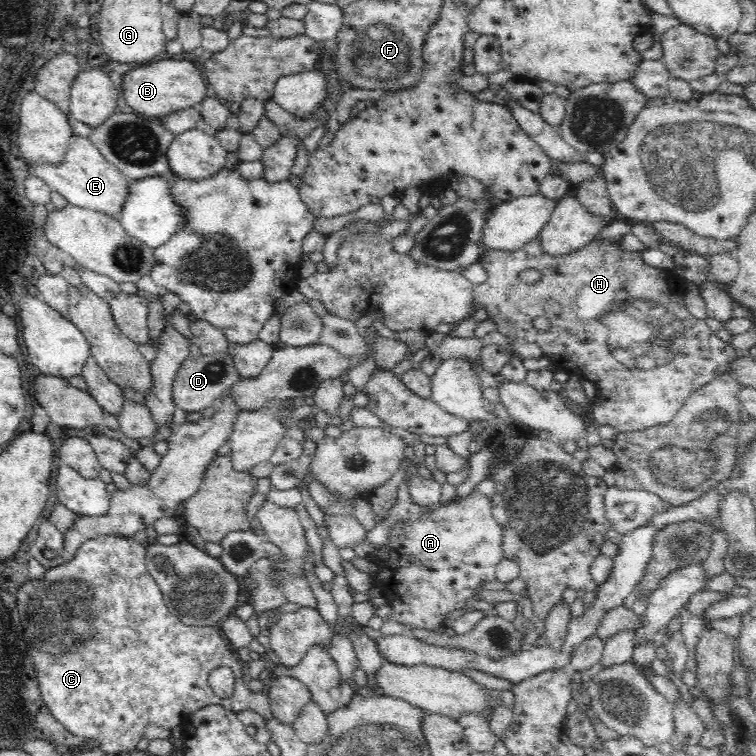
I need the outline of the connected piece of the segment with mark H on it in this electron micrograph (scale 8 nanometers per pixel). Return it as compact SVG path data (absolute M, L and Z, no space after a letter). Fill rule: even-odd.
M537 237L515 251L484 250L480 262L487 272L488 279L483 284L478 284L478 286L476 285L473 288L474 303L488 311L488 320L497 325L502 335L508 338L518 337L519 339L535 343L543 351L543 355L548 357L558 370L564 370L569 374L576 374L579 378L593 382L598 393L592 402L588 415L592 416L600 425L612 426L618 432L630 433L669 424L676 417L676 413L682 406L684 399L688 398L691 392L708 384L713 377L727 373L728 368L739 356L738 351L731 346L730 342L726 343L724 340L720 340L704 322L696 320L696 318L690 315L684 303L684 294L688 283L683 276L675 273L673 269L659 269L646 264L641 257L641 251L623 252L620 248L619 240L610 240L610 242L594 240L574 252L554 256L546 254L541 249L541 240ZM527 268L535 268L542 272L543 276L541 280L533 284L524 284L524 282L521 282L518 274ZM536 317L545 317L548 319L550 321L550 330L546 330L546 332L536 330L534 324L532 324Z

